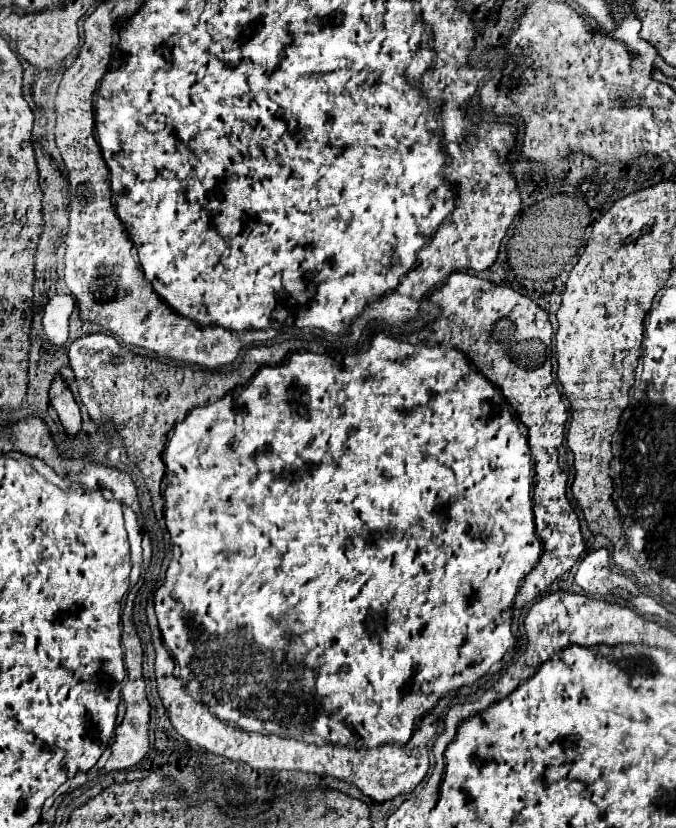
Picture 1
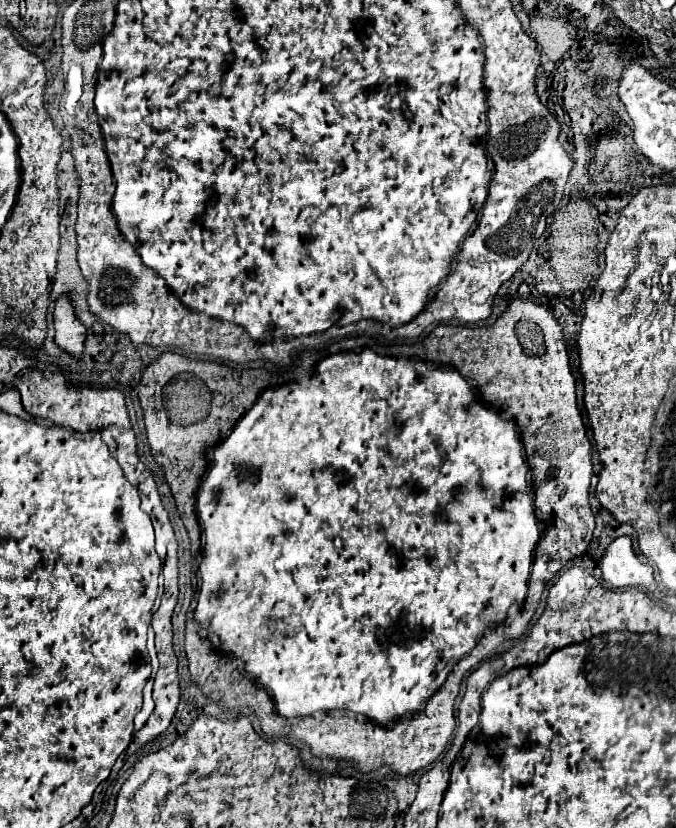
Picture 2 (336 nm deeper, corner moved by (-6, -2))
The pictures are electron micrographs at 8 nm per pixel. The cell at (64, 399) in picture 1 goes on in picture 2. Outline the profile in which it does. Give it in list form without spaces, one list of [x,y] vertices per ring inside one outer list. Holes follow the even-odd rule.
[[[62,296],[56,302],[54,328],[56,328],[54,342],[58,344],[58,348],[62,348],[64,352],[68,352],[74,360],[82,360],[86,328],[74,316],[74,310],[72,310],[72,304],[70,304],[68,296]]]

